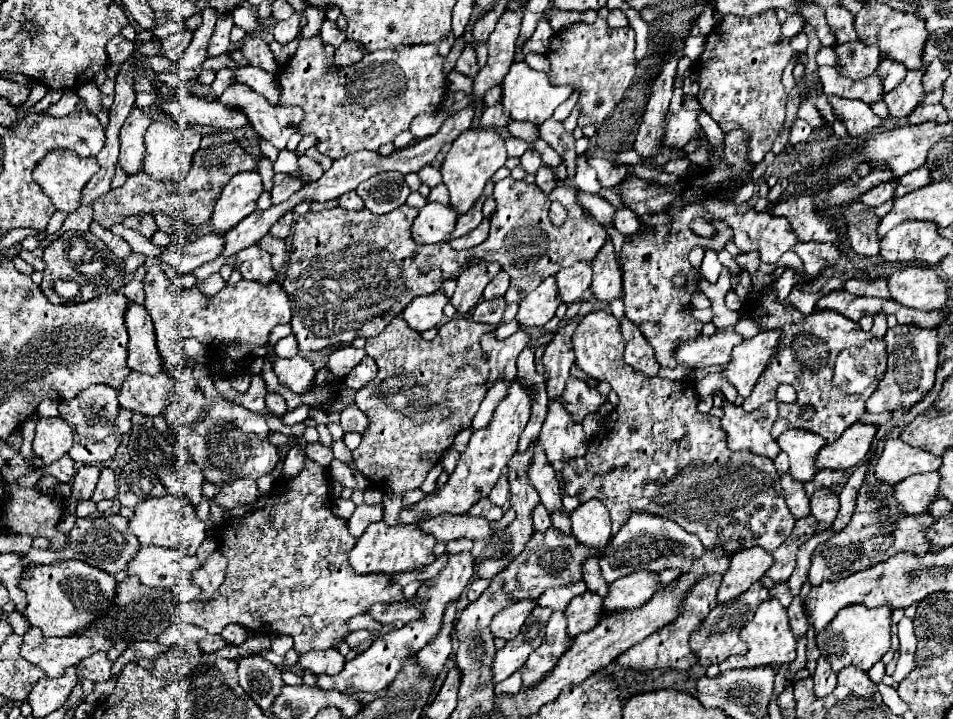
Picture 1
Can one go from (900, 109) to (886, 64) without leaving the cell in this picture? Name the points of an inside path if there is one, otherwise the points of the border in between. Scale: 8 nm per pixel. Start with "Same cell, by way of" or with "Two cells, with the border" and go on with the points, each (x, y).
Two cells, with the border (885, 93), (889, 93), (889, 91), (896, 89), (905, 80), (905, 77), (907, 76), (907, 73), (910, 70)

